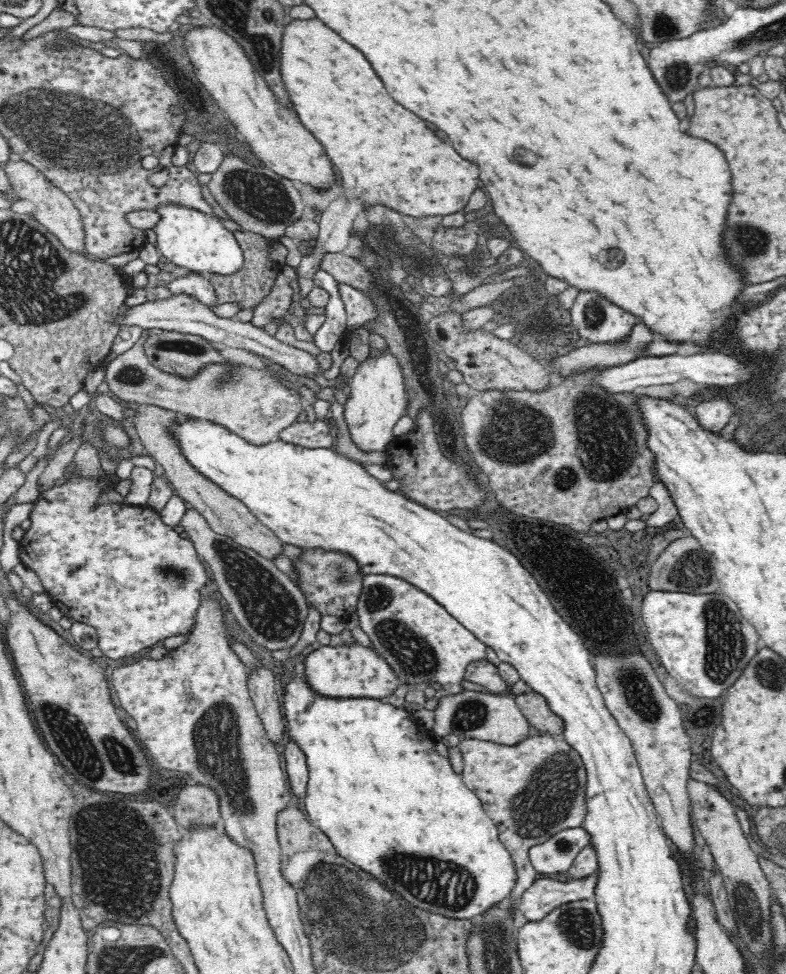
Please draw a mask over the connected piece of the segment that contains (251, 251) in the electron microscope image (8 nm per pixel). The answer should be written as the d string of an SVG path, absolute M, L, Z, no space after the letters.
M246 230L235 232L235 237L246 253L242 269L230 277L209 275L208 279L213 284L218 296L216 304L236 302L240 303L244 309L254 308L264 296L268 296L274 282L274 266L270 266L270 258L268 257L270 244L274 242L270 242L266 237Z

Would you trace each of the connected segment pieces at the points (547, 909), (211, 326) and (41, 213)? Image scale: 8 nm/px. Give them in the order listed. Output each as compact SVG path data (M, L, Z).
M597 870L571 882L561 882L546 877L537 879L522 894L518 910L526 918L526 922L540 922L562 904L594 899L598 876L600 871Z
M178 294L170 298L146 301L143 304L127 308L124 314L113 316L112 321L116 326L140 326L146 330L164 329L197 334L206 340L212 340L212 342L222 342L232 348L244 348L254 354L265 356L298 376L314 376L314 374L322 376L316 358L310 353L282 343L264 329L252 325L251 322L242 322L236 318L220 318L210 307L200 304L200 301L190 298L188 295Z
M13 158L4 166L5 173L14 191L12 197L22 199L33 204L31 217L53 234L60 244L69 252L80 256L91 257L86 251L86 229L79 210L73 202L56 188L38 169L34 168L22 158Z

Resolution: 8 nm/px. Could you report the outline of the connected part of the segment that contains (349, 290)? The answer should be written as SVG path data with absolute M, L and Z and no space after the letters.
M339 282L338 295L342 299L347 312L348 329L354 330L363 326L368 319L373 319L376 316L373 301L362 291Z

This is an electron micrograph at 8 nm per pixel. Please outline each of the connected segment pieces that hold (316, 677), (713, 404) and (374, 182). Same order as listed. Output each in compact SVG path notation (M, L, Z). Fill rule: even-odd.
M357 641L350 645L324 645L305 656L304 682L318 697L333 701L352 699L387 700L400 685L394 669L374 649Z
M721 397L700 401L693 411L693 417L705 432L719 434L730 420L735 419L734 412L734 403Z
M293 20L285 26L282 40L282 78L290 94L294 110L300 122L322 142L330 160L340 172L340 184L344 197L332 201L320 214L319 233L316 244L308 256L303 256L299 266L297 282L300 294L295 299L306 298L314 288L313 274L319 270L319 260L325 252L340 253L350 240L350 225L364 210L376 206L390 208L398 214L414 218L450 216L460 212L470 194L480 184L478 168L472 162L466 162L456 154L454 148L446 146L432 130L426 128L426 122L400 106L384 88L382 80L372 70L366 56L344 38L340 38L332 28L322 20Z

